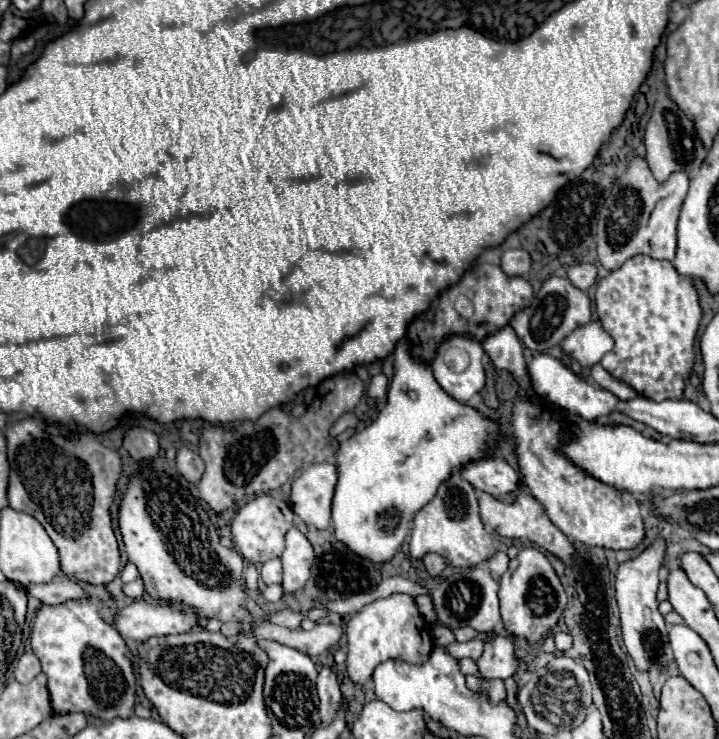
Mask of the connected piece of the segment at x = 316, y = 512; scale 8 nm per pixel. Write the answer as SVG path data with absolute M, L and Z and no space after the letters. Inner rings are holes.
M310 464L292 482L292 510L308 526L326 530L330 526L330 506L338 482L336 464Z

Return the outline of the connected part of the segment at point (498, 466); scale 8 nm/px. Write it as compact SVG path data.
M490 456L480 462L470 462L462 468L462 478L476 490L494 496L496 500L514 500L520 492L518 472L500 456Z

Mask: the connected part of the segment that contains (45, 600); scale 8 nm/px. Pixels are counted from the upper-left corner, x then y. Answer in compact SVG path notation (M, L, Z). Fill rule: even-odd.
M56 576L48 584L32 584L26 588L26 592L38 598L42 604L64 604L66 600L86 600L88 596L88 592L68 576Z

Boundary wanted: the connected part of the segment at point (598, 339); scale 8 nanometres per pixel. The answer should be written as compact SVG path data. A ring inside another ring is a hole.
M592 320L590 324L584 324L566 336L562 348L576 358L582 368L592 368L606 352L610 352L610 348L614 348L614 338L602 328L600 320Z

